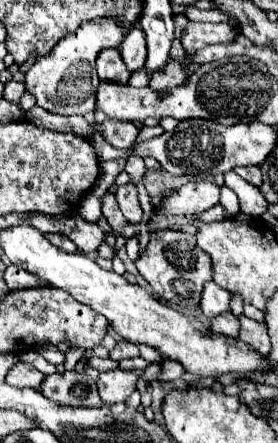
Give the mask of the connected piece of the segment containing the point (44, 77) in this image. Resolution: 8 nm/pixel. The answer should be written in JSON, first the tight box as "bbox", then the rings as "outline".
{"bbox":[26,18,134,116],"outline":[[[98,18],[86,20],[82,26],[72,32],[70,36],[62,38],[56,48],[48,56],[40,56],[34,66],[26,72],[26,90],[36,96],[36,104],[52,114],[62,116],[84,116],[92,112],[96,106],[96,88],[98,88],[98,74],[94,72],[96,54],[102,48],[118,48],[128,30],[132,30],[134,22],[120,22],[114,18]]]}

